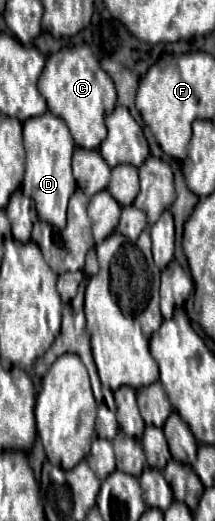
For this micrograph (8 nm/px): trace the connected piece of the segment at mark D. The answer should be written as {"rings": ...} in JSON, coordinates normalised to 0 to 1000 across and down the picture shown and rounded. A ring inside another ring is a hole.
{"rings":[[[214,213],[186,225],[149,225],[107,236],[107,276],[121,294],[116,334],[102,370],[167,393],[177,422],[279,443],[307,432],[307,397],[353,363],[326,305],[344,292],[344,271],[316,244],[279,225]]]}

